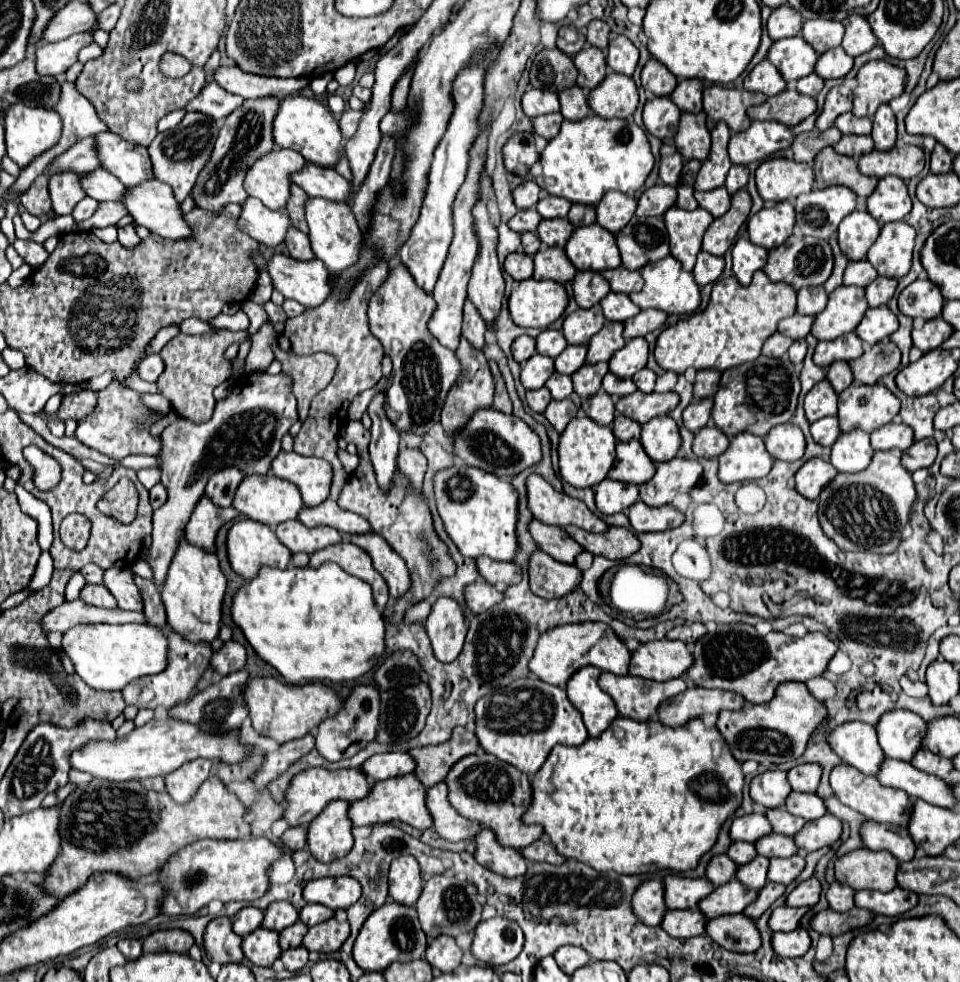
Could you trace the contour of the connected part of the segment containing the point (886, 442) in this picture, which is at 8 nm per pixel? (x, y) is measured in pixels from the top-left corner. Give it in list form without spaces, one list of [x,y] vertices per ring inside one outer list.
[[[889,423],[871,433],[871,447],[875,451],[887,451],[887,449],[909,449],[915,443],[913,429],[903,423]]]

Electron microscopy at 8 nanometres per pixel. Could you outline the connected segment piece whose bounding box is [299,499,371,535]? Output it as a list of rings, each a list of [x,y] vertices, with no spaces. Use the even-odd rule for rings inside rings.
[[[327,499],[325,503],[321,503],[321,507],[303,507],[299,521],[307,527],[327,525],[337,529],[343,535],[365,535],[371,531],[371,525],[367,519],[341,509],[333,499]]]

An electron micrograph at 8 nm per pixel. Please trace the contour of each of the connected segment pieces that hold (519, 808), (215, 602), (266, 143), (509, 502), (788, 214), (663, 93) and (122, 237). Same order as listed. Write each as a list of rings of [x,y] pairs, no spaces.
[[[479,751],[477,755],[469,755],[453,765],[447,779],[449,801],[453,807],[467,819],[481,823],[487,829],[493,829],[499,843],[503,847],[523,849],[537,841],[543,835],[541,825],[525,825],[521,821],[523,813],[531,805],[531,783],[525,773],[515,769],[513,765],[499,761],[497,757]]]
[[[183,539],[161,589],[171,631],[177,631],[189,643],[211,643],[219,635],[225,589],[225,575],[219,569],[217,557],[185,543]]]
[[[247,99],[233,115],[225,119],[225,125],[219,131],[213,155],[209,163],[205,165],[205,171],[201,171],[195,187],[193,187],[193,199],[201,209],[217,211],[217,207],[225,207],[227,203],[243,203],[247,199],[247,193],[243,189],[243,179],[247,169],[261,159],[263,155],[271,153],[273,143],[273,119],[279,109],[279,99]]]
[[[449,467],[435,475],[435,499],[447,533],[465,557],[487,555],[497,561],[513,561],[519,553],[517,519],[519,495],[509,481],[501,481],[475,467]]]
[[[789,201],[775,203],[771,207],[763,207],[747,221],[749,239],[755,245],[765,249],[779,247],[793,233],[795,225],[795,209]]]
[[[657,59],[647,61],[641,73],[641,83],[643,83],[643,89],[651,91],[657,97],[667,97],[677,87],[677,79]]]
[[[125,225],[125,227],[119,227],[119,243],[123,245],[123,247],[135,247],[137,243],[141,243],[141,239],[139,239],[139,235],[137,235],[137,231],[135,231],[135,227],[133,225]]]

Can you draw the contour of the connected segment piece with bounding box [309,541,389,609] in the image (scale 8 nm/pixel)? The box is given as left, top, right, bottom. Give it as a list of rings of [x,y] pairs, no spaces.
[[[341,541],[333,547],[327,547],[325,551],[317,551],[317,555],[311,555],[309,567],[317,569],[323,563],[337,563],[339,567],[343,567],[349,575],[367,581],[373,587],[373,597],[379,609],[385,609],[385,605],[389,603],[389,589],[385,579],[381,577],[379,571],[375,571],[367,551],[363,551],[361,547],[357,547],[351,541]]]

